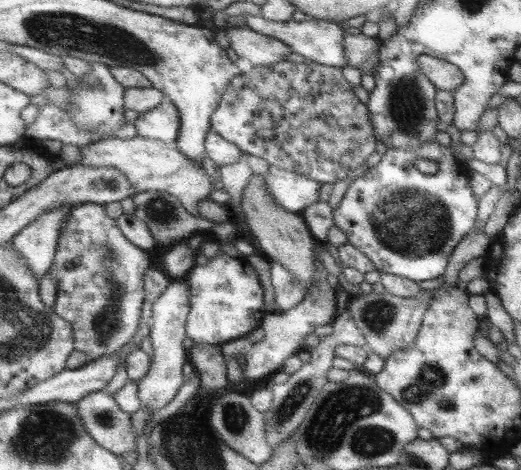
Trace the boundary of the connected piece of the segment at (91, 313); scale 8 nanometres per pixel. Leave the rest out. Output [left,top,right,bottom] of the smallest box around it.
[49,203,158,360]

